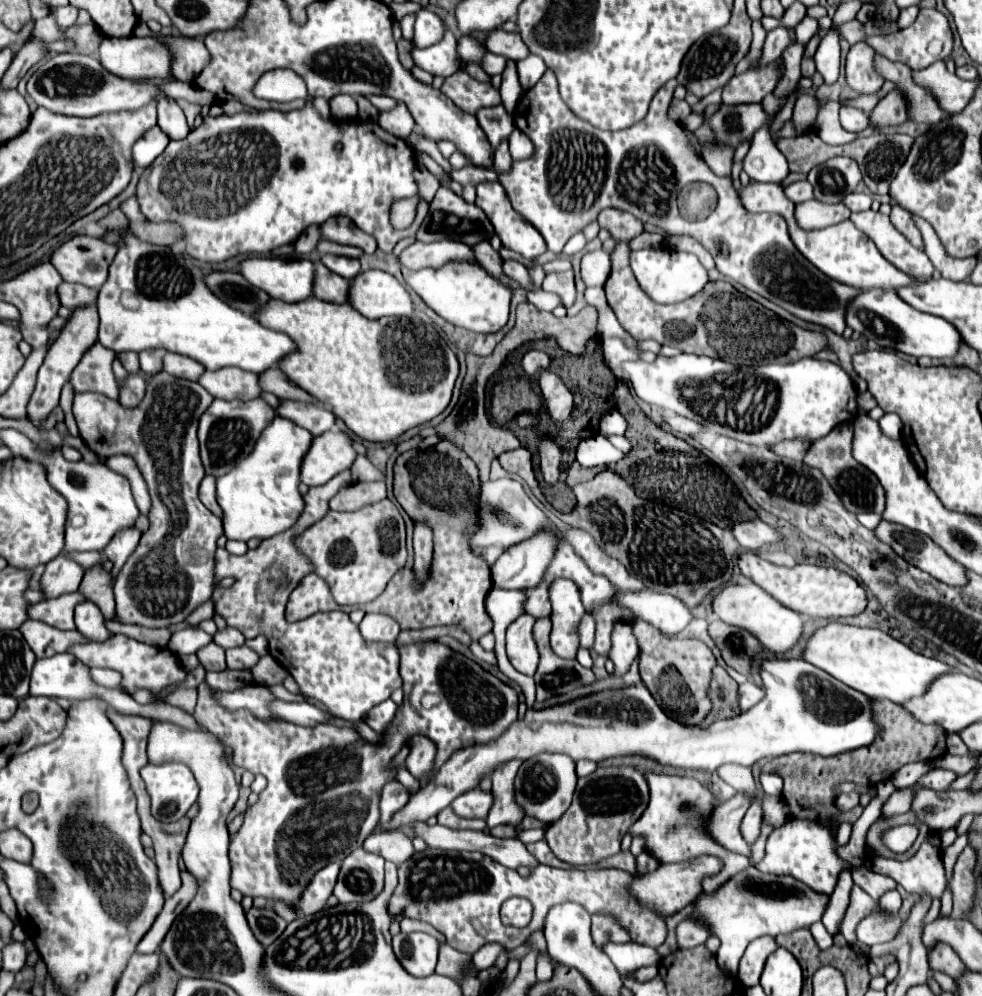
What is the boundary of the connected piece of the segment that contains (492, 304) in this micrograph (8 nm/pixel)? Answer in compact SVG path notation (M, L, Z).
M448 264L440 270L402 268L408 286L444 320L472 332L498 332L508 322L512 290L496 282L480 264Z

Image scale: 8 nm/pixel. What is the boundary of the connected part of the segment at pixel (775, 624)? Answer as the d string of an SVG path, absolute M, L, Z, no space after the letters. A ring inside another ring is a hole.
M754 582L724 586L720 594L714 598L712 608L720 620L752 632L762 642L762 646L766 646L774 654L786 654L790 648L794 648L800 642L804 634L804 620L800 618L800 614L776 602L768 592L764 592Z

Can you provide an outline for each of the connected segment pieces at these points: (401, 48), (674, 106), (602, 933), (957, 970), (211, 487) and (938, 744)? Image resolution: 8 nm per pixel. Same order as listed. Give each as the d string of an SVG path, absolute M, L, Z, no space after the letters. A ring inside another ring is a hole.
M400 40L398 42L398 52L400 52L400 60L402 64L410 70L412 68L412 58L410 58L410 50L412 50L412 44L406 42L406 40Z
M674 98L674 100L670 102L670 106L668 106L668 118L670 118L670 120L674 120L674 122L682 122L688 114L690 114L690 106L688 106L686 100L678 100L678 98Z
M592 914L592 940L598 948L602 948L608 942L616 944L628 944L632 942L630 932L618 922L612 914Z
M936 944L932 948L932 952L928 952L930 958L930 968L944 972L948 976L952 976L954 980L960 978L966 972L964 962L960 960L960 956L948 946L948 944Z
M204 476L200 484L200 500L204 502L206 508L210 508L212 514L220 516L220 506L216 504L216 478L214 476Z
M872 700L872 708L876 712L876 718L890 718L882 720L884 724L884 736L878 736L872 746L868 748L856 748L844 754L836 756L818 756L818 754L807 754L795 752L778 756L764 766L770 766L772 772L778 772L783 779L782 795L786 804L790 806L790 816L796 820L820 820L822 826L826 826L830 832L838 832L842 822L854 824L860 814L862 806L856 806L848 812L840 812L836 808L836 788L848 780L858 780L858 782L868 782L876 784L880 776L890 778L892 770L898 770L900 766L908 762L918 762L918 760L930 760L930 758L940 758L946 752L946 732L944 728L936 724L920 724L910 712L900 708L898 704L890 700Z

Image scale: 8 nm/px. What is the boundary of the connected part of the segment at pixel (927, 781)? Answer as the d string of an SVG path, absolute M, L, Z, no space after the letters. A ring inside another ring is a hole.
M934 768L932 772L928 772L924 778L920 778L920 784L934 788L934 790L946 790L954 780L956 780L956 772L952 770L944 770L944 768Z

